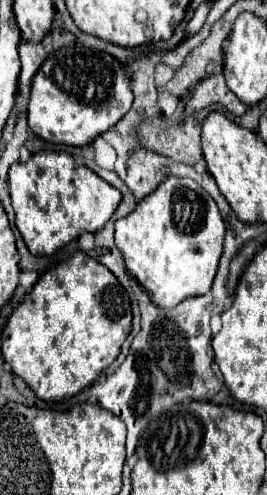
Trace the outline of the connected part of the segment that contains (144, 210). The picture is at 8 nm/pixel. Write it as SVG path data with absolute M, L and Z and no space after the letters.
M167 177L151 195L137 203L133 213L115 221L115 243L123 251L127 271L147 291L149 299L163 309L173 309L183 299L205 295L211 289L223 253L223 235L225 223L215 201L189 177Z

